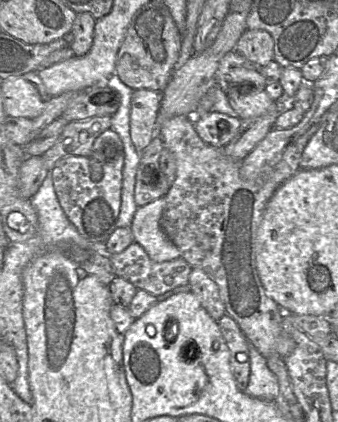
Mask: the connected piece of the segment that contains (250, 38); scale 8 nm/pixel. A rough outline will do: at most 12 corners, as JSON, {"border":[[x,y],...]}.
{"border":[[245,30],[235,50],[261,67],[274,60],[265,30]]}

